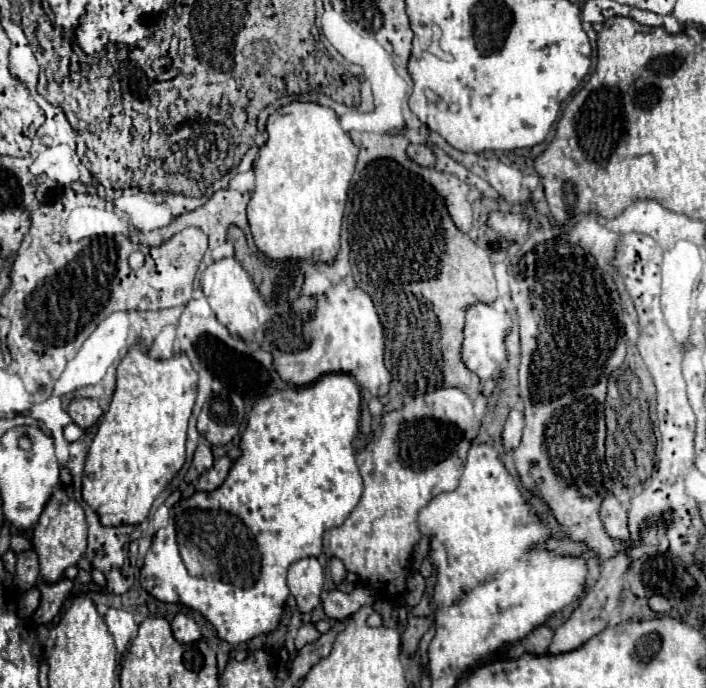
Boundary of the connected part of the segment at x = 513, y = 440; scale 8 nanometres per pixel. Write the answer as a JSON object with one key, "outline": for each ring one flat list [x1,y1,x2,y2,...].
{"outline":[[511,408,503,430,503,446,507,452,513,452,513,448,519,444,521,432,523,432,523,412,517,408]]}

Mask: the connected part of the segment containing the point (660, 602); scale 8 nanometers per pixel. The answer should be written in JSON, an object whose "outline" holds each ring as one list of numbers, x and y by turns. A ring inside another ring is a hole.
{"outline":[[651,596,651,598,649,598,649,608,651,608,653,612,667,614,667,612,671,610,671,604,669,604,669,600,663,598,663,596]]}

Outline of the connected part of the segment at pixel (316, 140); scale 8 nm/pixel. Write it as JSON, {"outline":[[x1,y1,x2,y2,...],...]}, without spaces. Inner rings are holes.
{"outline":[[289,102,281,106,267,118,265,130,269,138,253,164,257,180,247,208,253,240,257,248,273,260,285,256,331,262,339,252,339,230,359,150,349,134,339,126,335,110,317,102]]}

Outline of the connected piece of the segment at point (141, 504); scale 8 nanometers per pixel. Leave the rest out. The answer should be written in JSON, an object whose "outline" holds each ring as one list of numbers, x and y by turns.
{"outline":[[141,340,129,348,127,356,117,366,117,388,111,398,111,406,103,416,105,420,99,424,99,430,91,442,83,472,83,498,99,514,105,526,143,522,155,498,185,464,187,422,197,396,197,380,199,376,185,352,173,354,167,360,151,358,141,346]]}

